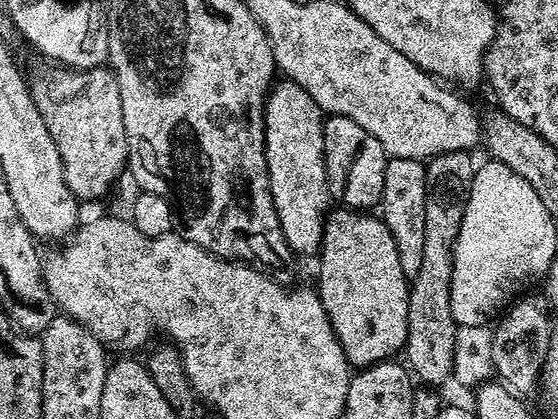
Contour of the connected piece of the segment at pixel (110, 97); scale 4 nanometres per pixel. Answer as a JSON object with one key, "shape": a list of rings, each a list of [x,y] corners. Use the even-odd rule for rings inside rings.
{"shape":[[[50,66],[47,72],[29,81],[30,93],[62,159],[64,182],[74,199],[79,202],[98,200],[110,187],[128,164],[126,155],[126,135],[124,134],[124,114],[120,106],[120,90],[109,67],[99,66],[85,70],[71,70],[61,66]]]}

